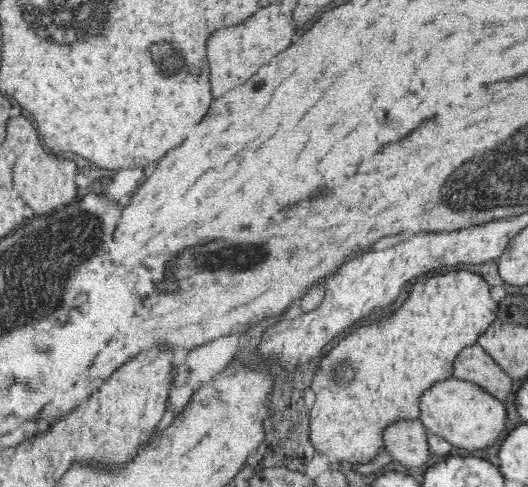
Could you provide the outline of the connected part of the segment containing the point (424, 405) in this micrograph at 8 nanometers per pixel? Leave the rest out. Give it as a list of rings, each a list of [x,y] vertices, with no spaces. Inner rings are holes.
[[[452,376],[449,379],[438,381],[421,394],[419,400],[419,419],[428,433],[434,433],[436,436],[444,438],[455,448],[483,450],[487,446],[494,444],[500,438],[500,434],[504,432],[506,407],[504,407],[504,401],[494,398],[482,387],[477,386],[477,384]]]

